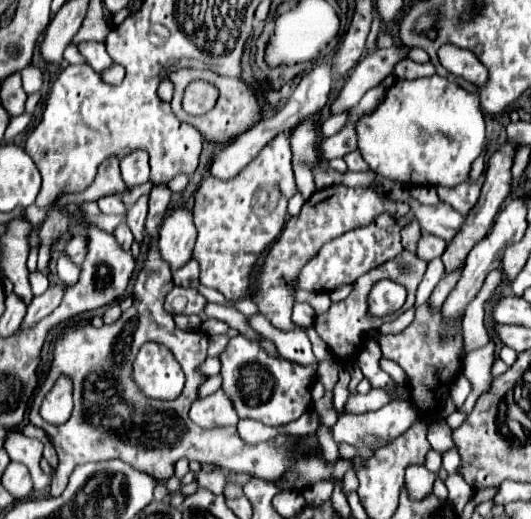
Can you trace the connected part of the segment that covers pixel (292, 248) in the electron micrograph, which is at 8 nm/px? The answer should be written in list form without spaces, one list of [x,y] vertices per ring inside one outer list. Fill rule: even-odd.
[[[334,184],[330,188],[316,190],[302,206],[302,212],[298,216],[288,218],[280,238],[266,250],[262,266],[254,272],[254,294],[250,294],[250,300],[258,306],[258,312],[264,314],[276,328],[282,330],[294,328],[290,316],[294,306],[294,294],[298,290],[300,268],[304,268],[320,252],[324,244],[342,236],[342,232],[368,226],[382,212],[398,220],[406,216],[410,208],[408,204],[390,200],[388,196],[380,196],[376,190],[370,188],[352,188],[344,184]]]

